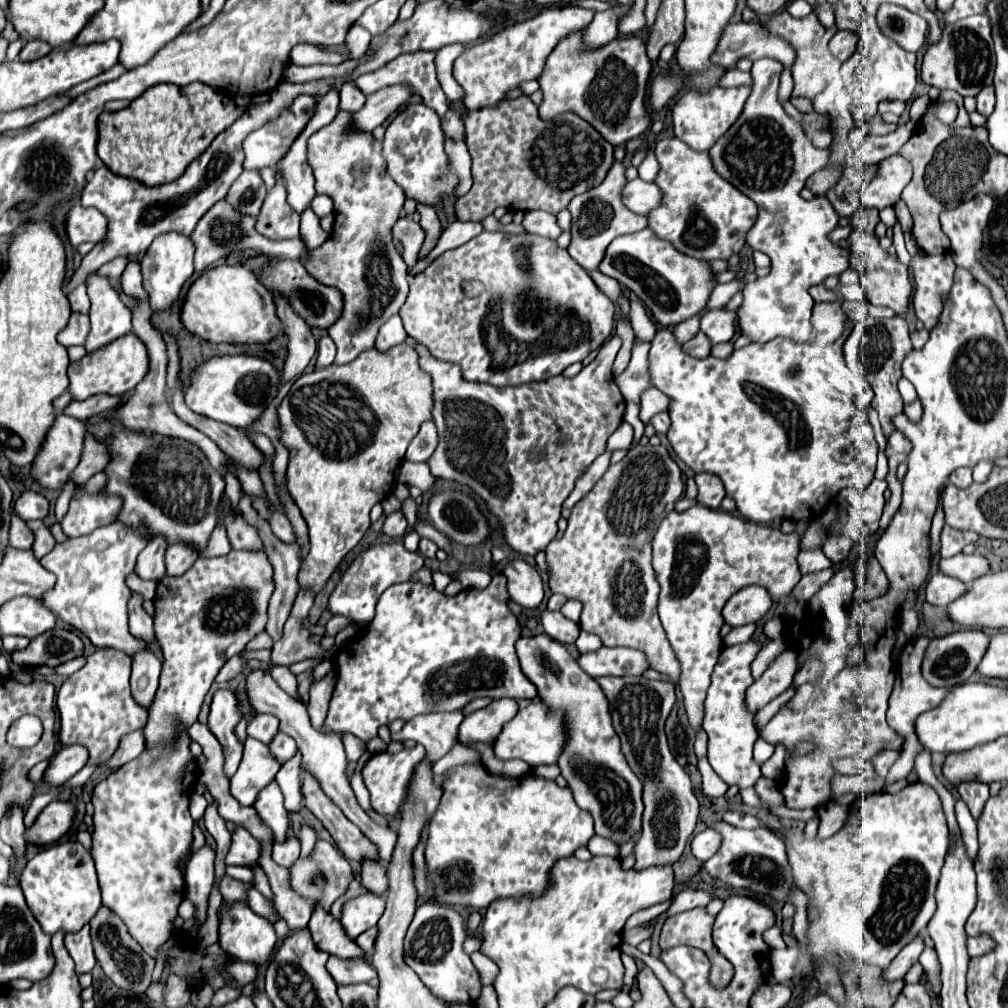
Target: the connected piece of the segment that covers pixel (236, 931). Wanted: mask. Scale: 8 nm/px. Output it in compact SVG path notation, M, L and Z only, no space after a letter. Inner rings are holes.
M240 902L222 912L218 942L232 958L262 966L272 956L276 934L268 920Z

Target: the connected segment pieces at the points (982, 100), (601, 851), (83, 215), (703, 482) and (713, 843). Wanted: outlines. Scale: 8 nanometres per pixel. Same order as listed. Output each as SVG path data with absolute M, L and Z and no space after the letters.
M992 86L982 88L982 92L976 96L976 100L978 100L978 112L984 116L990 116L990 112L994 110L994 104L996 104L994 88Z
M594 836L588 842L588 850L594 856L618 856L618 844L614 844L612 840L606 840L602 836Z
M76 204L66 220L66 230L72 246L78 246L82 242L98 242L106 236L106 216L98 212L96 208L84 208Z
M700 472L694 476L696 486L698 486L698 504L708 506L708 508L720 508L722 498L726 496L722 480L710 472Z
M706 828L698 834L694 834L694 838L690 842L690 852L698 862L706 862L718 850L718 846L720 846L720 836L714 830Z

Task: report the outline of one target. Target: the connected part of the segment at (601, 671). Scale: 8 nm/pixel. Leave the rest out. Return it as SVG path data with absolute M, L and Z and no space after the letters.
M598 648L578 656L578 666L592 678L600 676L640 676L648 670L646 656L630 648Z

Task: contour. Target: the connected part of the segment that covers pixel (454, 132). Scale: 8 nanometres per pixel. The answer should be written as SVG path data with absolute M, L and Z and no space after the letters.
M448 108L440 122L442 122L442 132L444 132L444 136L446 136L446 138L450 138L450 140L454 140L454 142L458 142L458 140L462 140L462 138L464 138L464 130L462 130L462 116L458 116L458 112L456 112L456 110Z

